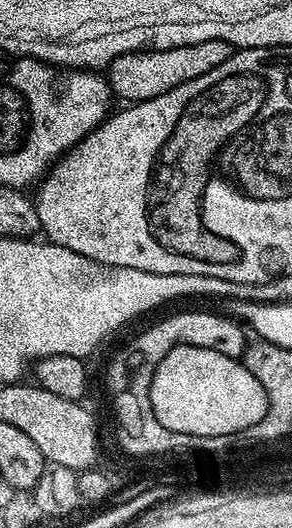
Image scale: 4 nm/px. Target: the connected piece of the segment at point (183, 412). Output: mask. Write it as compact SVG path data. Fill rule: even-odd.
M180 344L162 358L150 385L150 402L158 422L166 430L200 436L232 435L246 430L244 424L260 420L260 412L264 412L263 388L204 388L204 384L192 384L192 372L196 376L220 376L220 364L216 360L224 360L228 355Z

